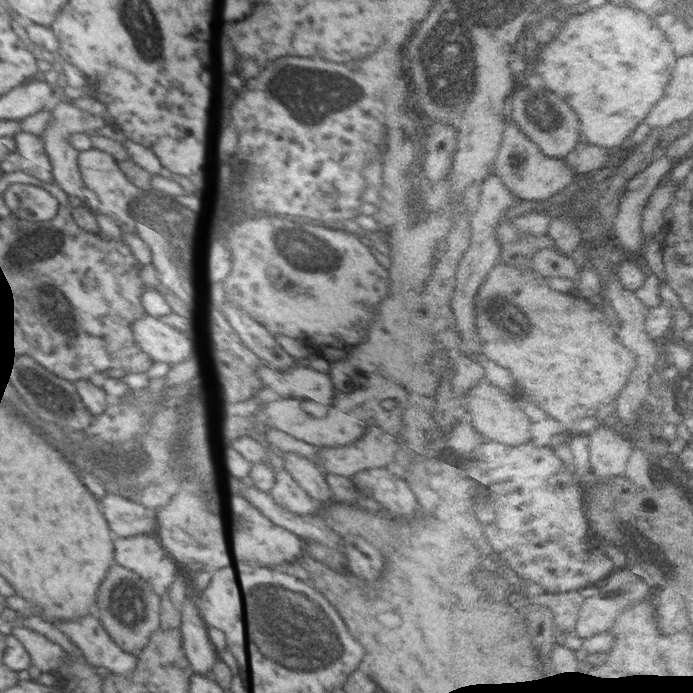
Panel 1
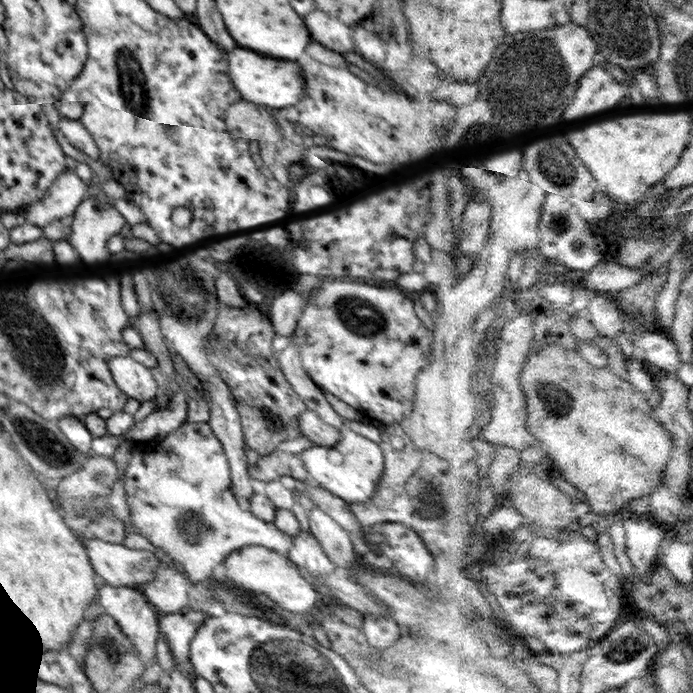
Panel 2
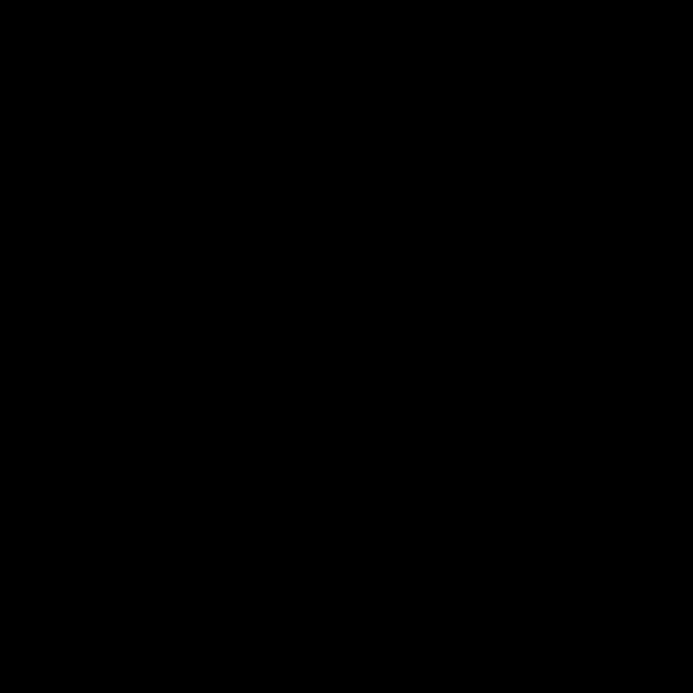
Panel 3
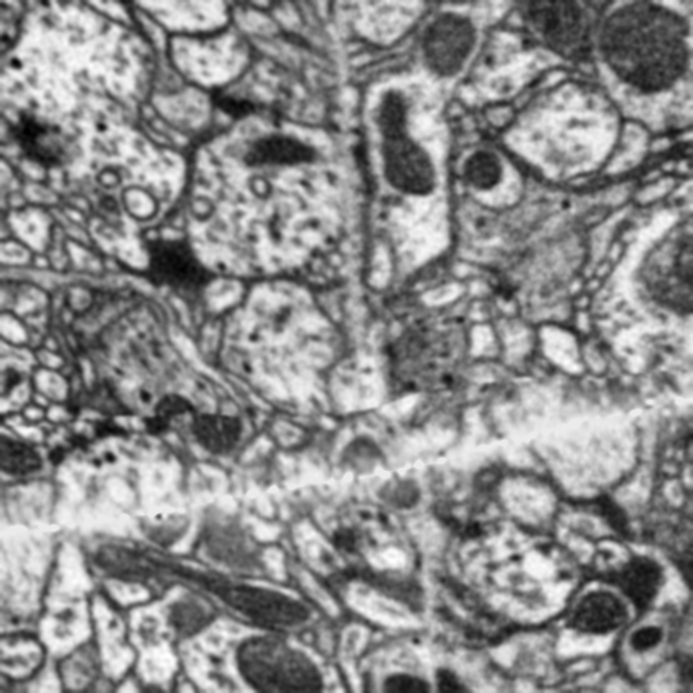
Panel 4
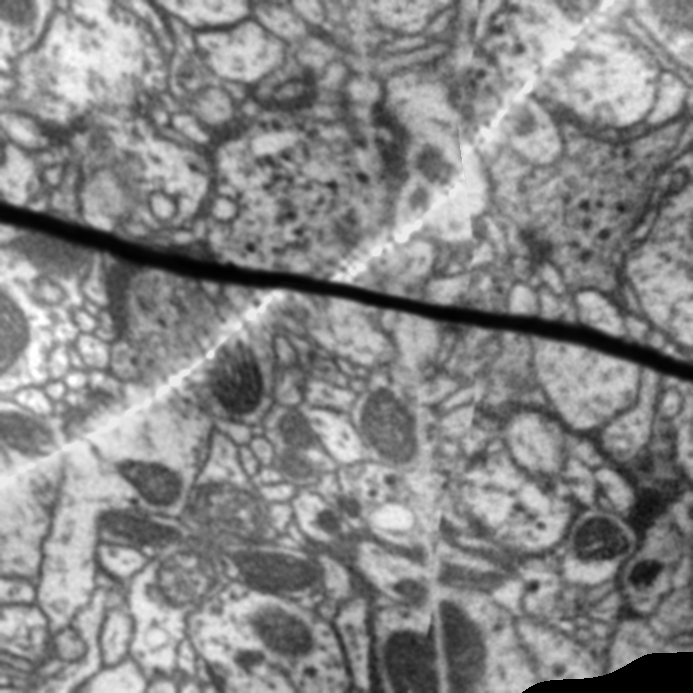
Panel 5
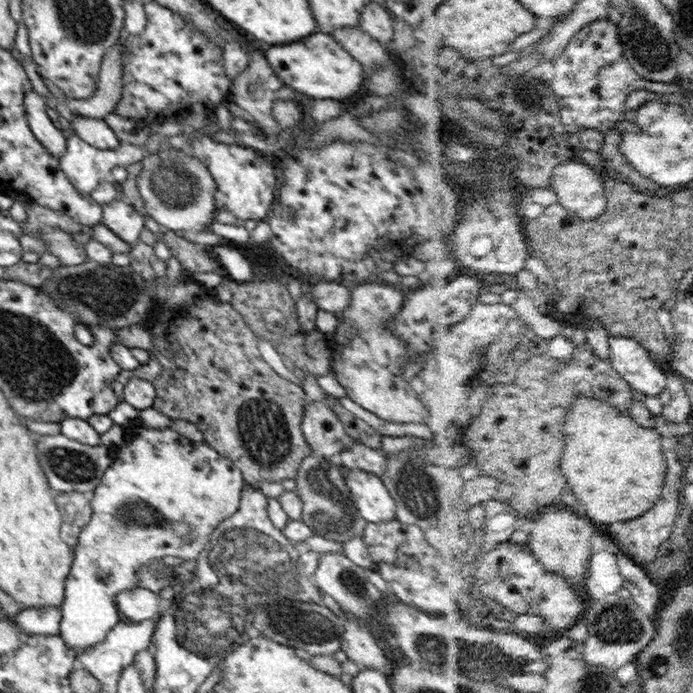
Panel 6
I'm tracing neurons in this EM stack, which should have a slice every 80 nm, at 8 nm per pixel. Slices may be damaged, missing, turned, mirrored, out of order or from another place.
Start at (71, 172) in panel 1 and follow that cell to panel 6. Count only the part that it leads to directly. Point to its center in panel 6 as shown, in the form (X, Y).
(85, 166)

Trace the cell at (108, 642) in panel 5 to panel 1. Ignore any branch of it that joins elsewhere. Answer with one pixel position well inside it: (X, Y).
(142, 554)

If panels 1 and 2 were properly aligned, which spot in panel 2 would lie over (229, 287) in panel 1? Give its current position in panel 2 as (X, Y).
(287, 350)

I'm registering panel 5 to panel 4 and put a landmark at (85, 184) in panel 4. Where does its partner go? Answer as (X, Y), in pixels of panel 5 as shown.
(107, 189)

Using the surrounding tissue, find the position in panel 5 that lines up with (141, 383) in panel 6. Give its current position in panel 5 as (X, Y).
(97, 343)

